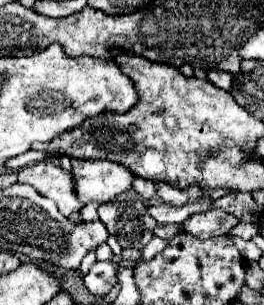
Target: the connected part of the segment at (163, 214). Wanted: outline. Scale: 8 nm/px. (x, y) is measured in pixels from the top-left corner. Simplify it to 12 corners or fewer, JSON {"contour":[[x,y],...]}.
{"contour":[[204,191],[204,197],[182,207],[150,205],[148,213],[160,223],[182,223],[202,213],[230,191]]}

